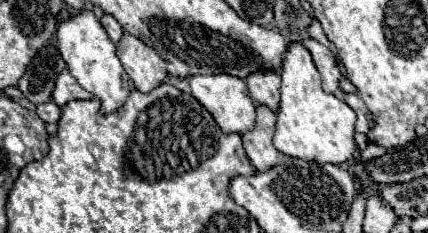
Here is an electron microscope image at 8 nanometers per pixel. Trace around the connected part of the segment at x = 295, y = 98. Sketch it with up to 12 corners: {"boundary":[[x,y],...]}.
{"boundary":[[301,42],[281,64],[273,144],[319,164],[353,158],[355,112],[321,88]]}

